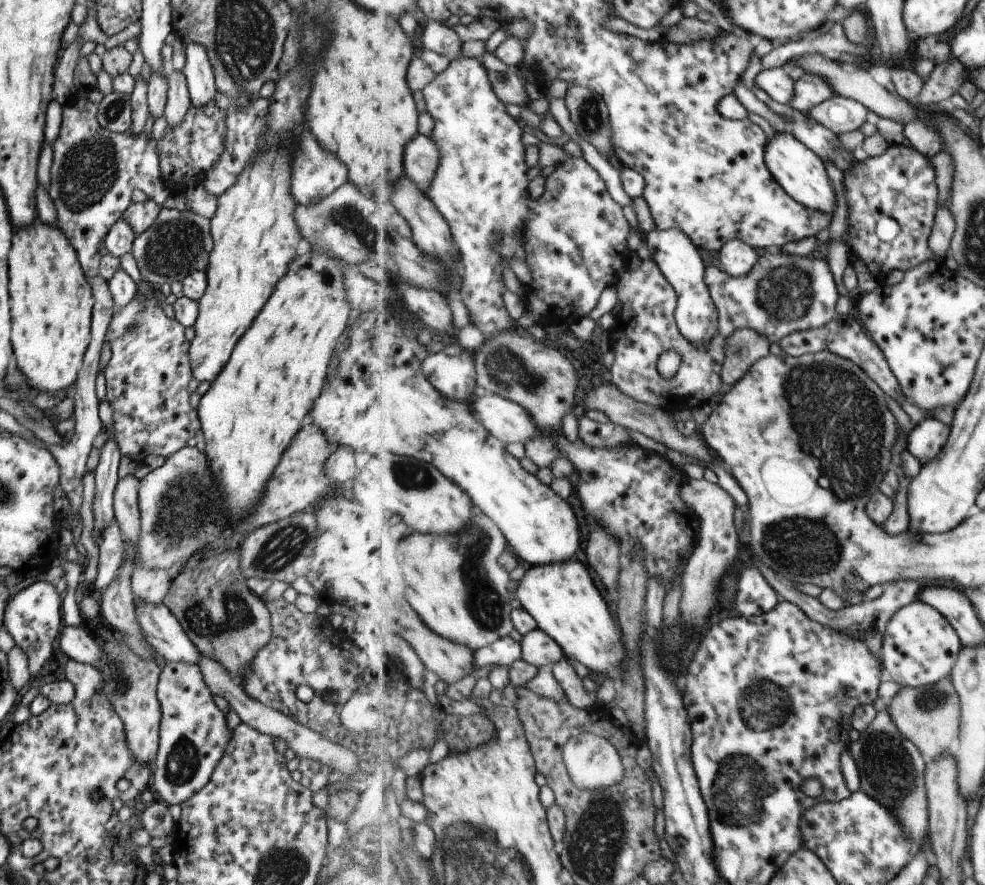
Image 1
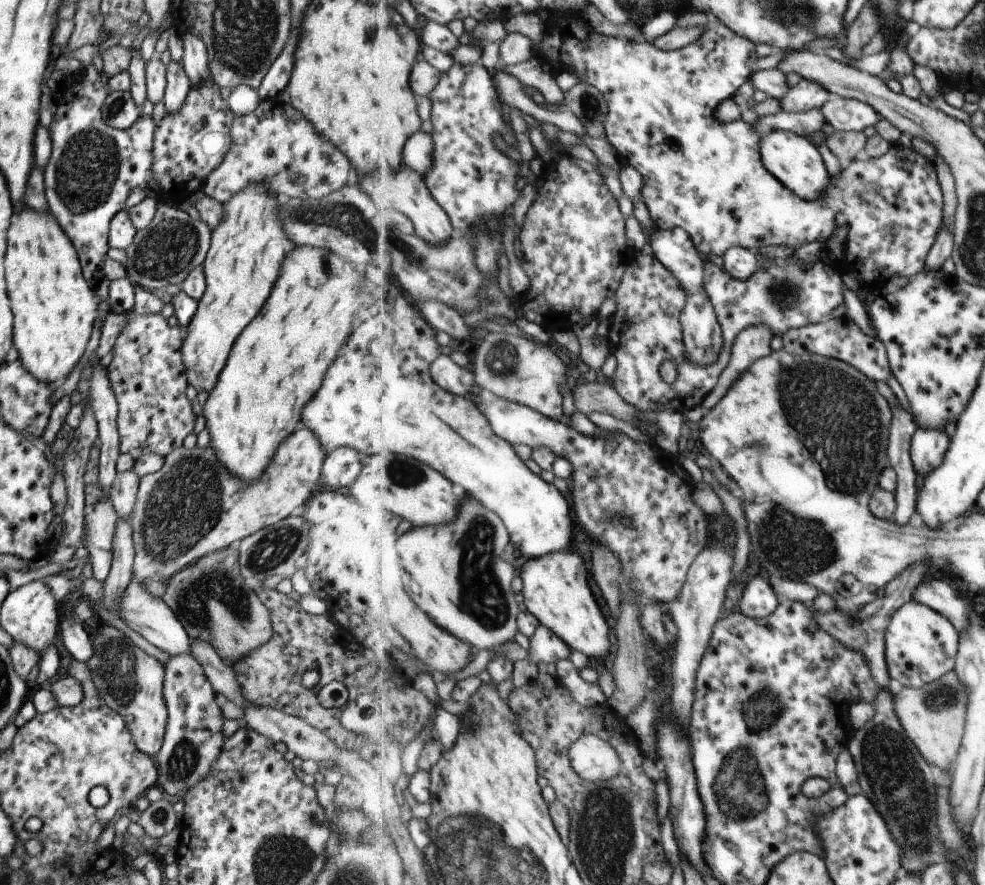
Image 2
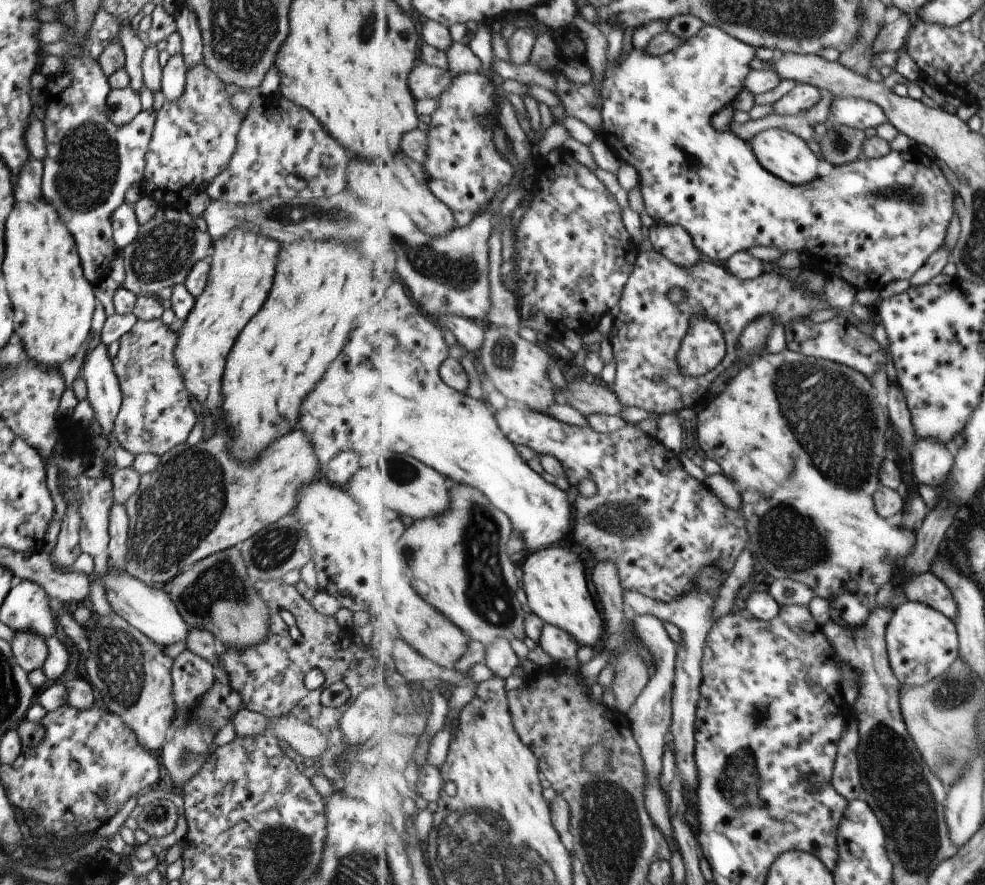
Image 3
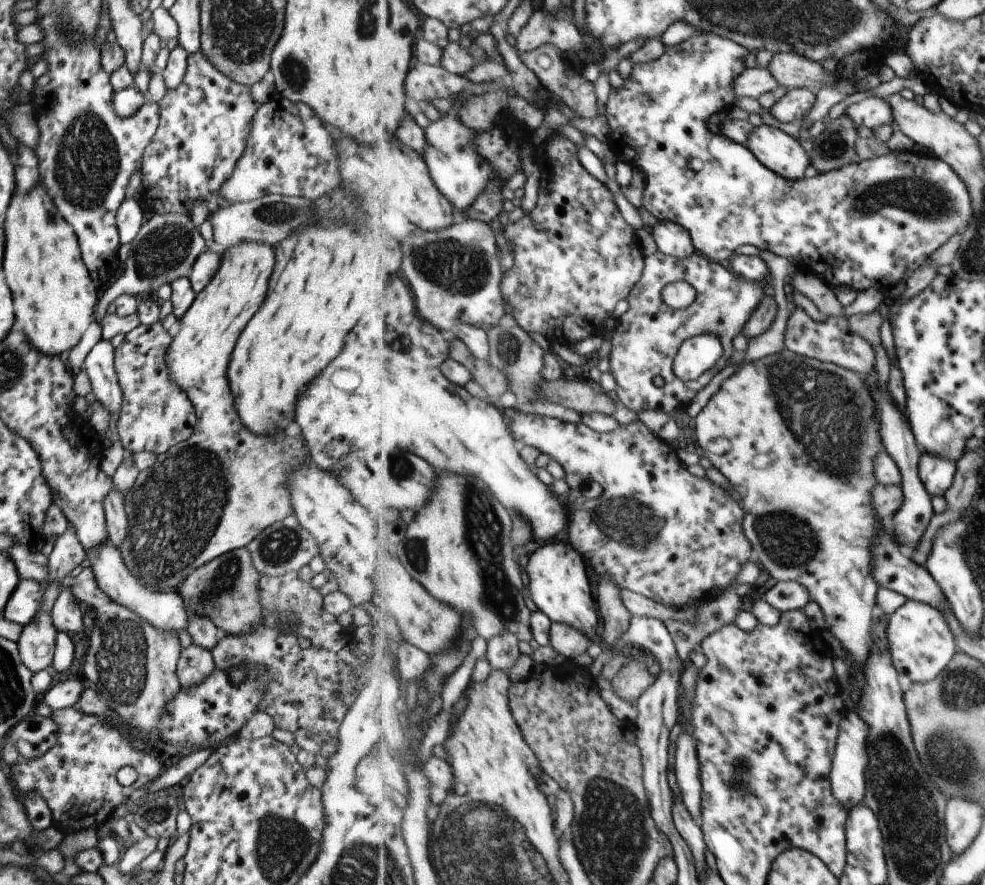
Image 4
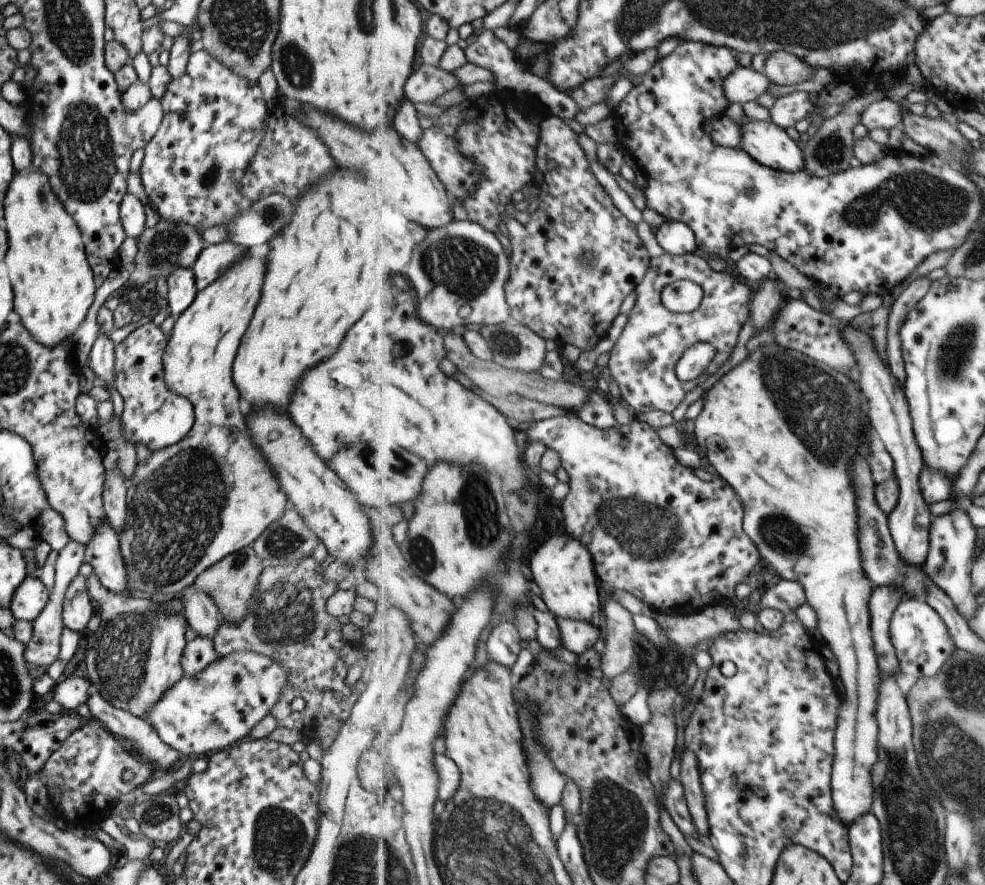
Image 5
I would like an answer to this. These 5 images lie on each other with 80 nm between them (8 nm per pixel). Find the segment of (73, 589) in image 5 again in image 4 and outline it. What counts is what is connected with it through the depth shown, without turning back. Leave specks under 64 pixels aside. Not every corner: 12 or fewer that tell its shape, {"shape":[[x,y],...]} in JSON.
{"shape":[[68,588],[61,589],[51,609],[58,631],[84,628],[84,611]]}

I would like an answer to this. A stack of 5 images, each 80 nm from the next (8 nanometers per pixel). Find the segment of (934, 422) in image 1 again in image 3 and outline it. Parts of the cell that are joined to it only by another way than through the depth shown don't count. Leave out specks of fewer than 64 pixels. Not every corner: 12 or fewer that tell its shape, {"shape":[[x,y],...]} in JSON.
{"shape":[[919,439],[912,474],[938,490],[955,457],[936,439]]}

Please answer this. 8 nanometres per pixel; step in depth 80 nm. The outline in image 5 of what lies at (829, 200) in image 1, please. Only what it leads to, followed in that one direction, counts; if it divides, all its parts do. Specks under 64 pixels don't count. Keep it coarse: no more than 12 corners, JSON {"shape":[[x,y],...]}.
{"shape":[[746,119],[741,148],[786,173],[806,168],[800,138],[772,120]]}

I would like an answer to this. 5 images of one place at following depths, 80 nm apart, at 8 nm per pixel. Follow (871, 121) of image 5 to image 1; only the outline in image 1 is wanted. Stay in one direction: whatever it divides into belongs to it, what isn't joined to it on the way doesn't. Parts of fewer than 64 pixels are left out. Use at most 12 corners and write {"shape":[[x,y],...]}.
{"shape":[[839,94],[810,117],[837,135],[859,130],[870,108]]}

